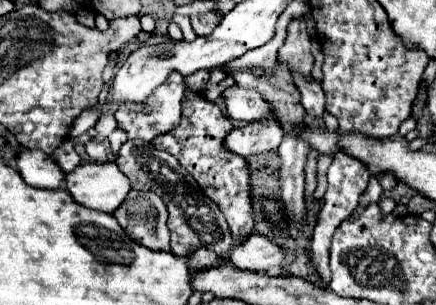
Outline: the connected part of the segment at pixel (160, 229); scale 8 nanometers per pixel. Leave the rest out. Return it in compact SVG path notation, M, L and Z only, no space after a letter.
M131 190L113 214L125 234L129 234L135 242L151 250L169 250L169 212L157 194Z

